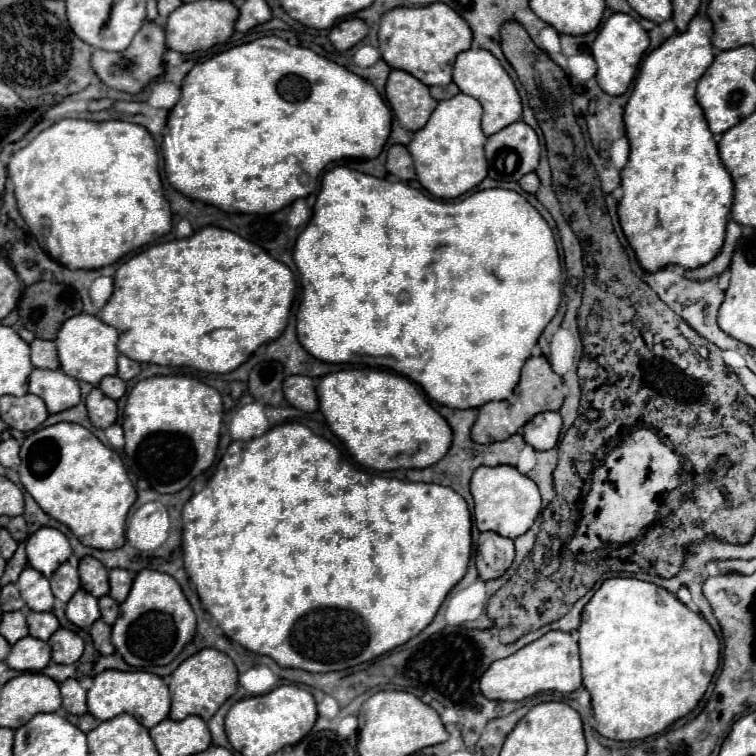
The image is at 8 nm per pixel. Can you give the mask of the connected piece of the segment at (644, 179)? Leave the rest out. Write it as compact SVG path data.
M694 16L686 32L682 32L680 36L674 34L662 46L652 50L642 62L632 96L624 110L626 136L630 140L630 158L620 172L624 196L618 202L618 216L624 236L628 238L640 266L646 272L658 272L670 264L694 270L714 260L724 246L724 230L726 222L730 220L734 186L718 156L714 134L708 130L702 108L694 98L698 78L714 60L710 38L710 20Z

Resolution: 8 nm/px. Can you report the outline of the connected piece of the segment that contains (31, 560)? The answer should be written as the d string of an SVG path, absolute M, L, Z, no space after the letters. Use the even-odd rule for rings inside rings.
M40 528L26 540L28 564L46 578L72 556L68 538L56 528Z

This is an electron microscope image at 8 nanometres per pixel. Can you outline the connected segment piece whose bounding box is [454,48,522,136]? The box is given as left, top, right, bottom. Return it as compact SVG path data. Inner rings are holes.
M470 48L466 52L460 52L454 64L454 84L460 88L462 94L468 94L476 98L482 108L482 130L486 136L492 136L500 132L500 128L506 128L508 124L520 120L522 116L522 102L518 96L518 90L512 82L512 78L506 74L506 70L500 66L500 62L488 52L488 50L476 50Z

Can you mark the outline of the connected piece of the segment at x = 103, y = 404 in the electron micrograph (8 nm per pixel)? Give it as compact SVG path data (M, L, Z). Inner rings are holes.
M94 388L88 398L86 398L86 408L88 408L88 414L90 414L90 422L96 426L96 428L108 428L116 422L116 416L118 416L118 406L112 398L104 396L100 392L100 388Z

